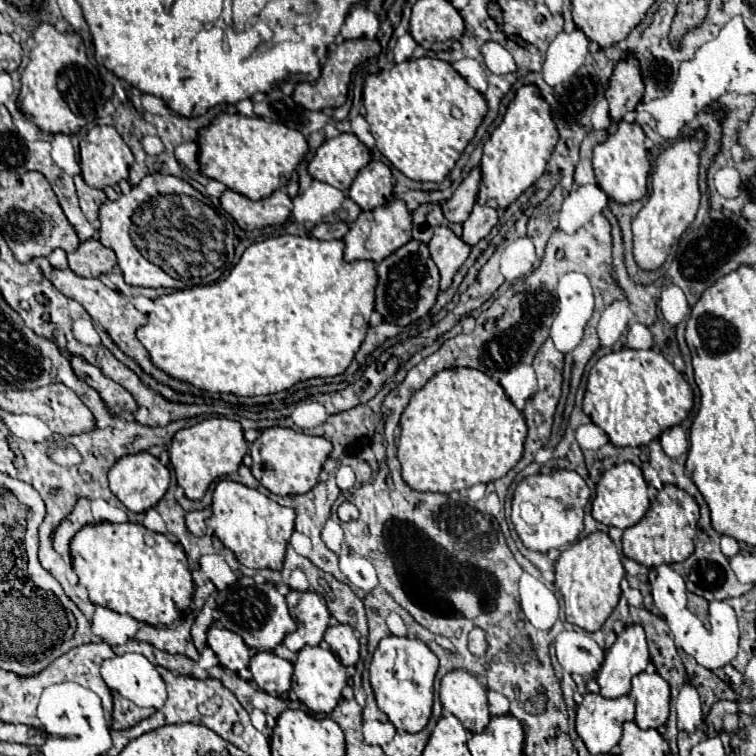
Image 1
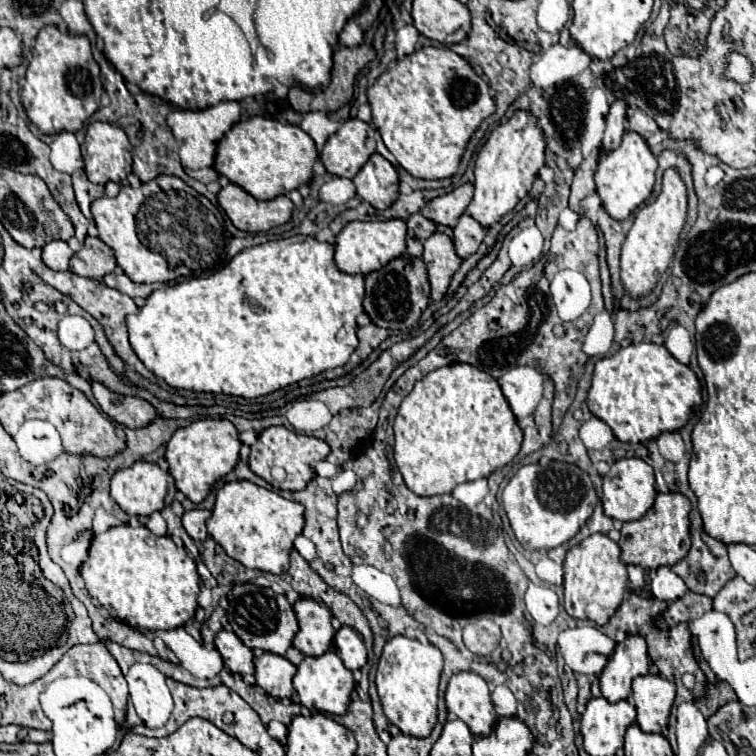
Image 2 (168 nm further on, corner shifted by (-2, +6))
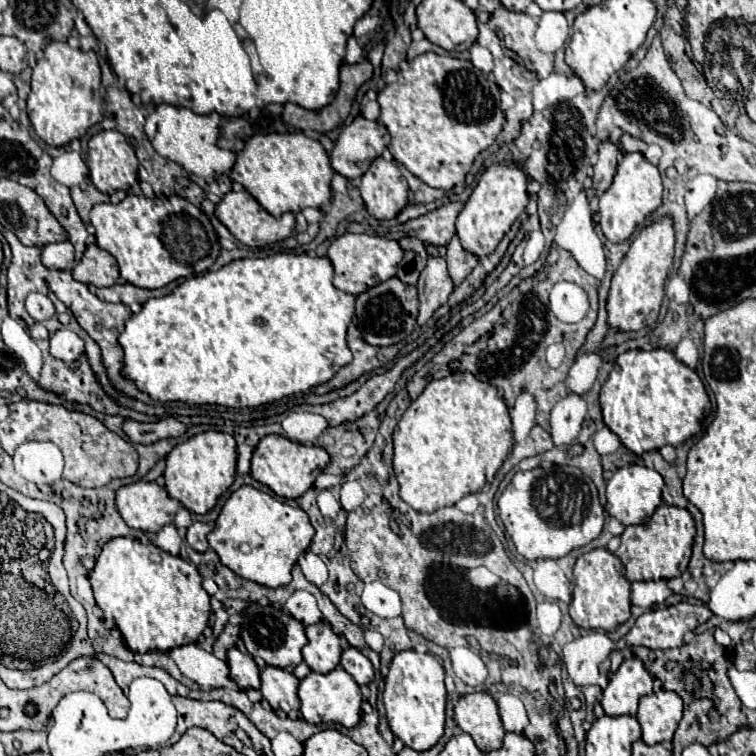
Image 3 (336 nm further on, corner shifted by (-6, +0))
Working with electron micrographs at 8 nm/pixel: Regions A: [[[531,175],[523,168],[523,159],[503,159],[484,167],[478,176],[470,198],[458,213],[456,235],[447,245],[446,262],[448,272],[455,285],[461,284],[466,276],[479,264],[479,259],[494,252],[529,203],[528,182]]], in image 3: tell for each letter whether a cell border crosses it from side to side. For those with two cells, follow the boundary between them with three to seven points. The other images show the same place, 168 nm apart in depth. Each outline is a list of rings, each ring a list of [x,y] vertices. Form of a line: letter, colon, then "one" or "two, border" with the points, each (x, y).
A: two, border (456, 234), (459, 242), (478, 259)

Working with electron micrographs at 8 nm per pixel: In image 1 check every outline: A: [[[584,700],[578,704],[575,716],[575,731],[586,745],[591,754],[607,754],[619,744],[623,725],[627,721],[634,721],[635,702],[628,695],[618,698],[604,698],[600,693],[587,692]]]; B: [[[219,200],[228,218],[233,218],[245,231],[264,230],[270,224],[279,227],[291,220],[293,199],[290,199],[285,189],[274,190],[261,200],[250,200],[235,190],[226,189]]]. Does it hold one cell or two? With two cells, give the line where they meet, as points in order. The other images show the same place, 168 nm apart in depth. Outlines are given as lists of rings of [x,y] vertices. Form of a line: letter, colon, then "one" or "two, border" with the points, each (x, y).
A: one
B: one

